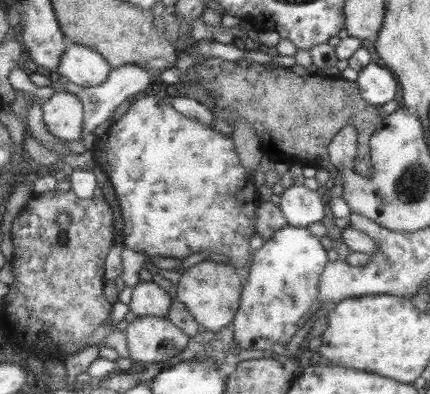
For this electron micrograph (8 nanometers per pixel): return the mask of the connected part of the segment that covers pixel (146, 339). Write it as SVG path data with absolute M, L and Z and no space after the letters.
M136 316L125 327L132 362L158 363L182 352L189 336L166 317Z

